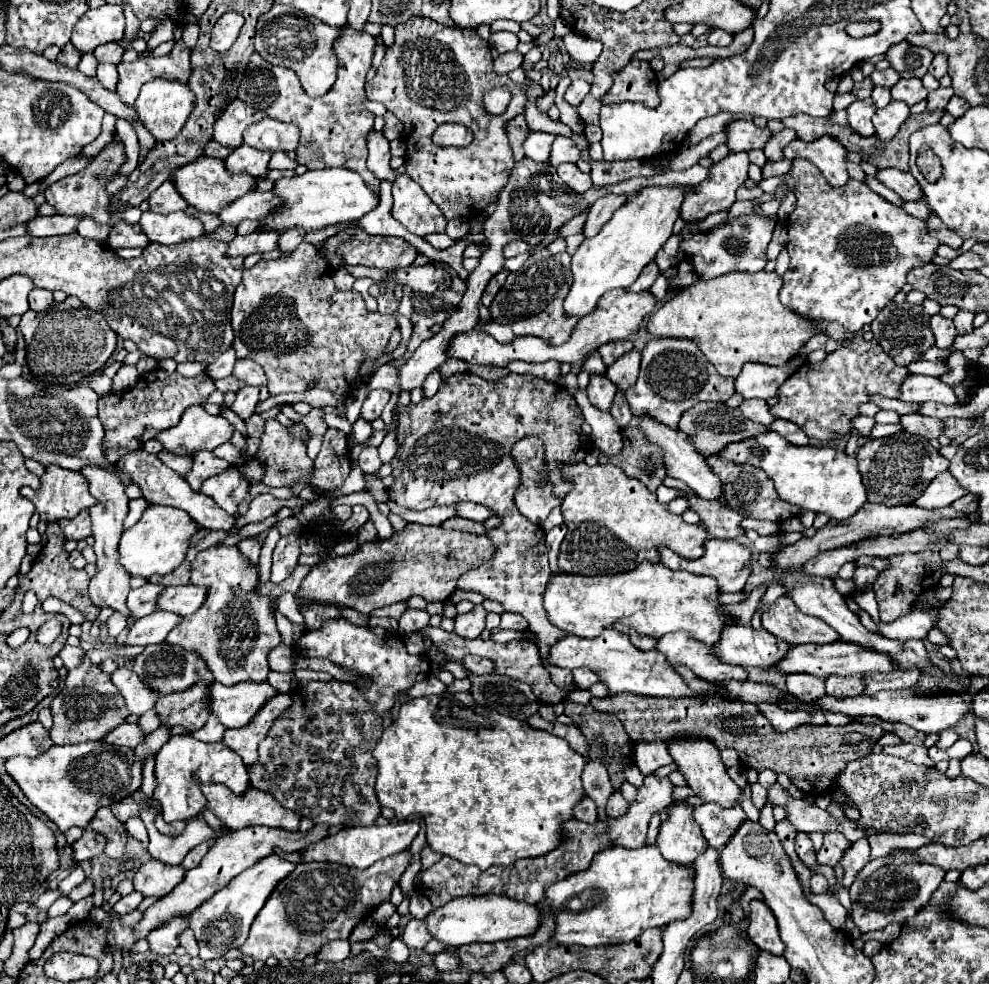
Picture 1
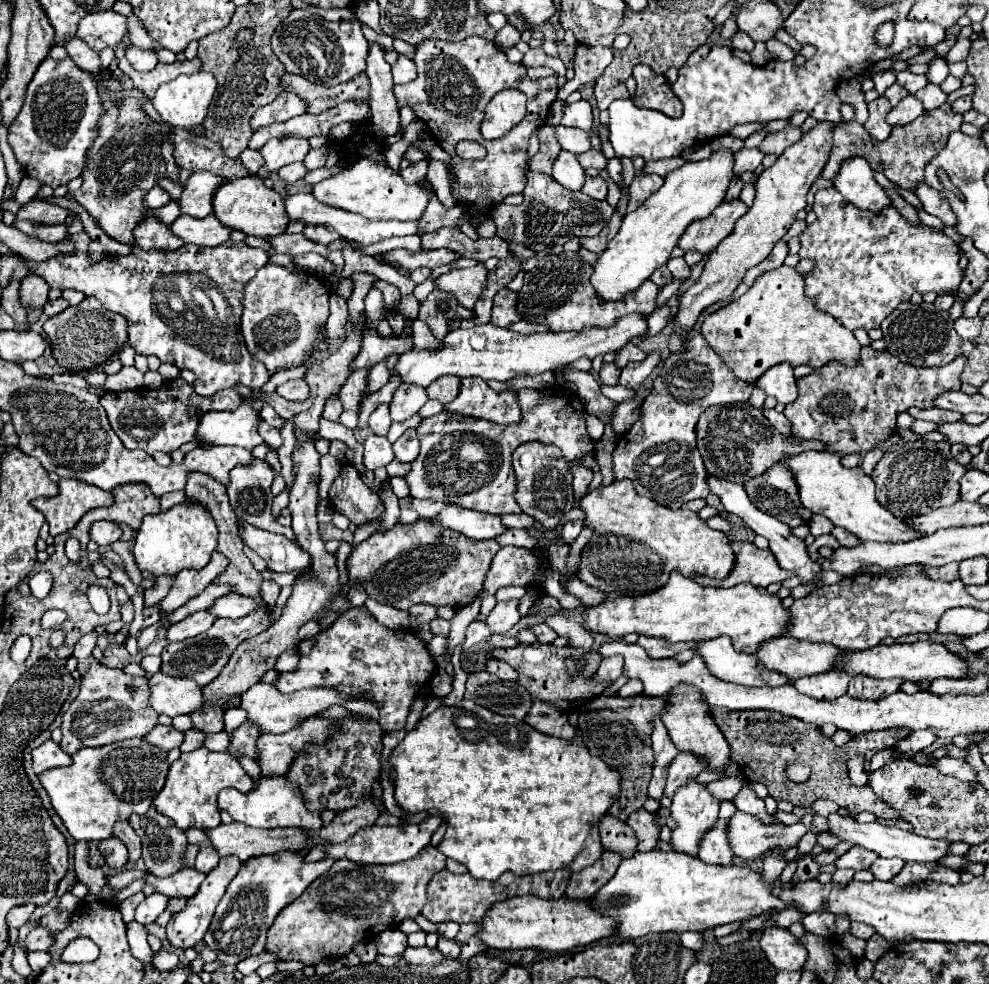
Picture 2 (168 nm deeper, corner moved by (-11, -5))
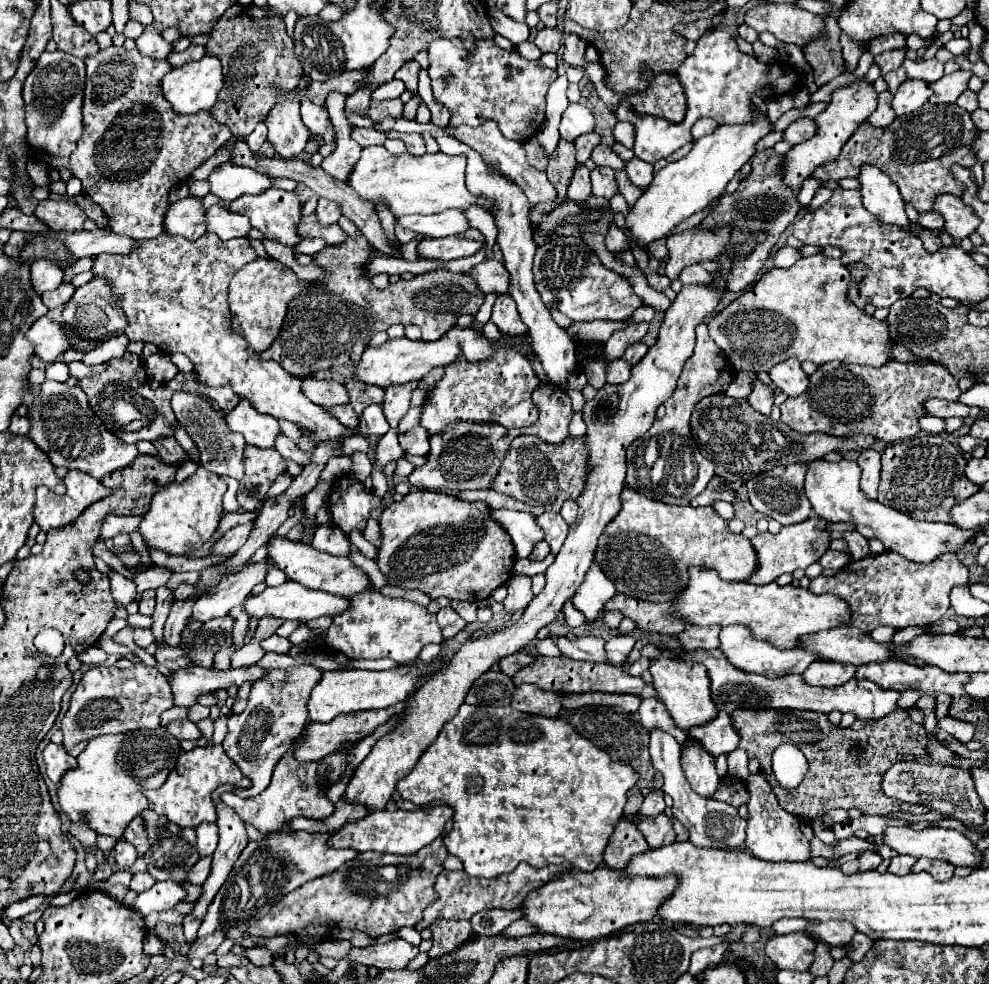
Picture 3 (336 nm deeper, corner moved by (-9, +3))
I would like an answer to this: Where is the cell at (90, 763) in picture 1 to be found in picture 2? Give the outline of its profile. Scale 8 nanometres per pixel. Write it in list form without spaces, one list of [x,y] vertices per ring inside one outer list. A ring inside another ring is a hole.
[[[142,738],[114,742],[102,748],[82,748],[74,752],[72,764],[52,768],[38,774],[40,784],[48,792],[56,814],[62,818],[70,836],[78,840],[106,840],[118,820],[130,814],[144,814],[166,780],[166,752]]]

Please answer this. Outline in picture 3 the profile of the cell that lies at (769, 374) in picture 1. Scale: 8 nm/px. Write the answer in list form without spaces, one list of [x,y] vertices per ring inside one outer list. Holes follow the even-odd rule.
[[[796,358],[776,364],[770,370],[770,378],[786,396],[800,396],[808,386],[808,374],[804,374]]]

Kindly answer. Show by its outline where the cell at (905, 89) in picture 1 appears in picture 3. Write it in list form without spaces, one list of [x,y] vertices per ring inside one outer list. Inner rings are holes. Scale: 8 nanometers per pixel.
[[[952,72],[930,84],[934,90],[930,102],[942,102],[942,104],[954,104],[958,96],[968,88],[968,80],[972,78],[972,72]]]

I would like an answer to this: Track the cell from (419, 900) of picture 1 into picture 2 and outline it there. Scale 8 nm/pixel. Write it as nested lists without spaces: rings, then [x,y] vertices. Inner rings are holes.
[[[452,920],[438,922],[436,926],[438,926],[438,938],[450,938],[452,940],[456,936],[456,932],[458,932],[458,924],[452,922]]]

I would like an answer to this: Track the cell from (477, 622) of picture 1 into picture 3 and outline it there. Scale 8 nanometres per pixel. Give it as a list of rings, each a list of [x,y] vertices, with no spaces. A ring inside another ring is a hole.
[[[514,574],[512,580],[508,582],[508,596],[504,600],[504,610],[508,614],[516,612],[516,610],[524,610],[528,606],[528,602],[532,600],[532,580],[530,576],[524,574]]]

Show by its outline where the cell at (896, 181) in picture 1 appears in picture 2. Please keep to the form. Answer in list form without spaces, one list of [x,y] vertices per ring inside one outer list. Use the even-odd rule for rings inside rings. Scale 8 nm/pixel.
[[[922,182],[922,184],[918,184],[918,188],[914,190],[914,194],[920,198],[920,202],[922,202],[922,206],[924,206],[924,210],[928,214],[938,216],[948,226],[956,224],[956,216],[954,216],[952,208],[950,208],[946,196],[942,196],[940,190],[934,190],[934,188],[930,188],[928,184]]]

